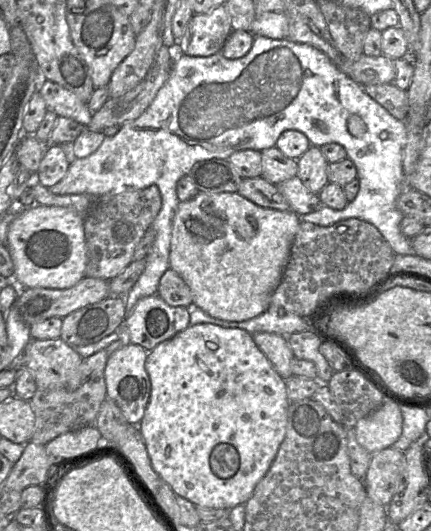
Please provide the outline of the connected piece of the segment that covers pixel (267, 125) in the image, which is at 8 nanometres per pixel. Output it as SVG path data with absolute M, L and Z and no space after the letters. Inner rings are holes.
M254 36L254 42L249 52L238 59L225 58L221 52L213 54L208 57L195 57L184 54L178 54L174 57L172 67L169 73L169 77L165 84L156 94L154 100L149 107L143 112L141 116L134 120L124 122L119 131L113 136L105 136L103 132L93 132L84 128L79 136L73 141L75 156L77 157L70 165L65 176L55 185L49 187L49 191L56 195L65 194L81 194L87 193L92 196L100 196L105 193L120 193L127 190L143 189L151 185L156 185L159 189L162 199L162 206L154 219L151 228L156 233L156 238L151 248L151 251L146 257L146 266L131 290L124 297L126 306L126 318L131 313L136 303L145 296L153 295L157 293L158 283L163 273L170 267L169 266L169 251L172 234L172 220L176 212L179 200L177 197L176 186L178 180L184 176L189 175L192 166L199 161L219 158L228 159L234 152L253 149L262 151L264 149L275 146L276 141L280 134L286 130L298 130L306 135L311 142L311 145L321 147L328 143L341 144L349 157L355 164L357 169L357 178L359 179L359 191L356 197L347 203L347 205L341 210L335 210L331 207L322 205L316 211L299 215L301 220L311 222L319 226L330 226L340 220L348 218L358 218L374 225L386 241L395 254L412 255L415 254L412 248L411 239L406 237L400 229L400 223L404 217L403 213L397 208L397 198L404 188L404 173L402 169L403 160L403 149L406 144L406 124L403 120L398 120L393 117L383 106L371 98L363 89L362 85L352 80L348 75L342 72L321 50L311 46L309 44L297 43L290 39L273 39L265 36ZM351 115L358 115L362 118L367 126L366 132L361 136L353 136L347 127L348 119Z

